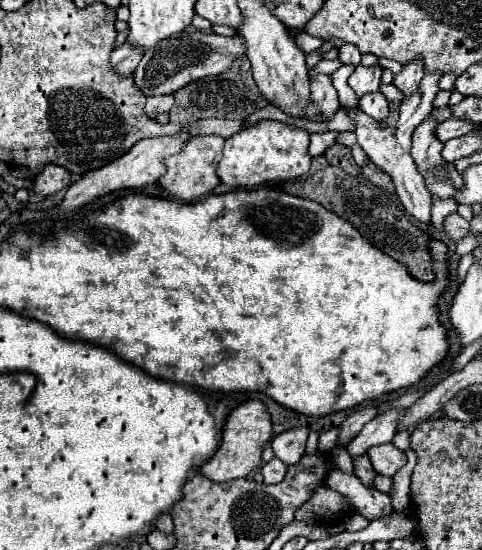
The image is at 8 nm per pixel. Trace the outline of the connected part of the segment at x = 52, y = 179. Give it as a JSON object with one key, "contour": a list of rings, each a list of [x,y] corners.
{"contour":[[[48,164],[36,178],[34,178],[34,192],[42,196],[56,194],[70,182],[70,172],[58,164]]]}

